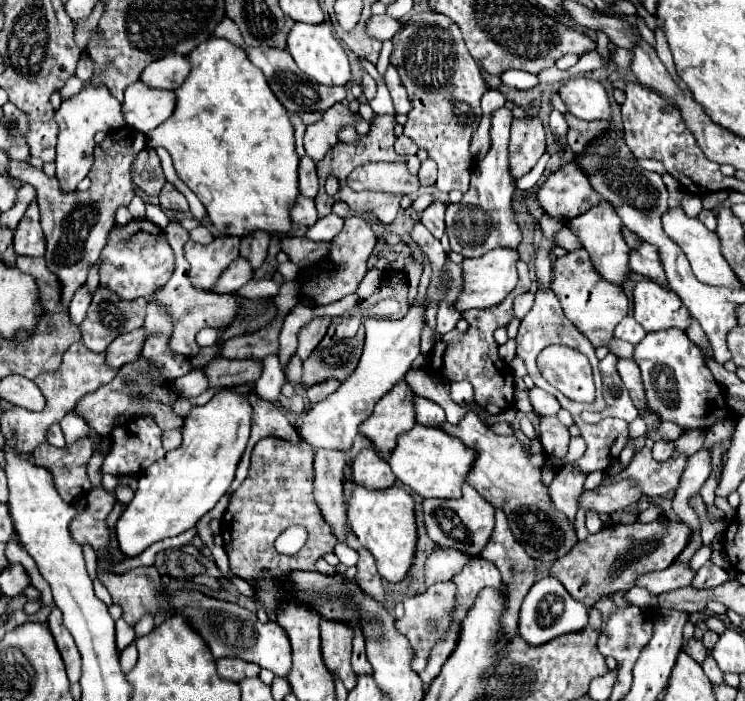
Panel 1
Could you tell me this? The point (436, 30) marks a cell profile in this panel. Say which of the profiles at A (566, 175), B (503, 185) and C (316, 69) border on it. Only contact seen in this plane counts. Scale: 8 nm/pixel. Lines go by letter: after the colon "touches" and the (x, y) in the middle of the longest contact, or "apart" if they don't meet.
A: apart
B: touches (469, 179)
C: apart

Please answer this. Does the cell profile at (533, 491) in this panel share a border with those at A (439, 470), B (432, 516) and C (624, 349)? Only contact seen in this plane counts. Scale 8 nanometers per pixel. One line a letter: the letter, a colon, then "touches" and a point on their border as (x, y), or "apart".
A: touches (464, 445)
B: touches (479, 493)
C: apart

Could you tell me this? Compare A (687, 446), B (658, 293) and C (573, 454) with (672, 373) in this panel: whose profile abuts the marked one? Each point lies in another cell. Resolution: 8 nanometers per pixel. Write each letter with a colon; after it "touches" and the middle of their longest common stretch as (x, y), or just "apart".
A: touches (695, 428)
B: touches (666, 328)
C: apart

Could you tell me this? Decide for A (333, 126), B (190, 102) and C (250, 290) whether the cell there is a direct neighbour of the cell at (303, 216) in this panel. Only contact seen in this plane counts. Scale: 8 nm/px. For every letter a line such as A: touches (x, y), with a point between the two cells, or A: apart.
A: apart
B: touches (291, 206)
C: apart

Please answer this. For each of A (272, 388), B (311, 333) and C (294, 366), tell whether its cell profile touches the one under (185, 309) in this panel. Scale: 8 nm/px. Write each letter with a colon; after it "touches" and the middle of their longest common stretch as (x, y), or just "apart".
A: apart
B: apart
C: apart

